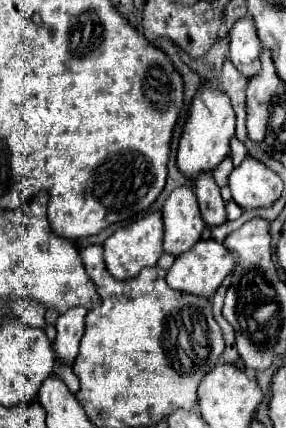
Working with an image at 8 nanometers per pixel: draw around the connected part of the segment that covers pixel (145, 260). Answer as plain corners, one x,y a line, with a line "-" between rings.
152,212
152,214
136,220
134,224
116,230
104,242
104,260
106,260
106,268
110,270
110,274
118,280
126,280
126,278
138,276
138,272
146,266
156,266
158,258
164,252
162,234
164,234
164,226
162,226
162,214
160,212

